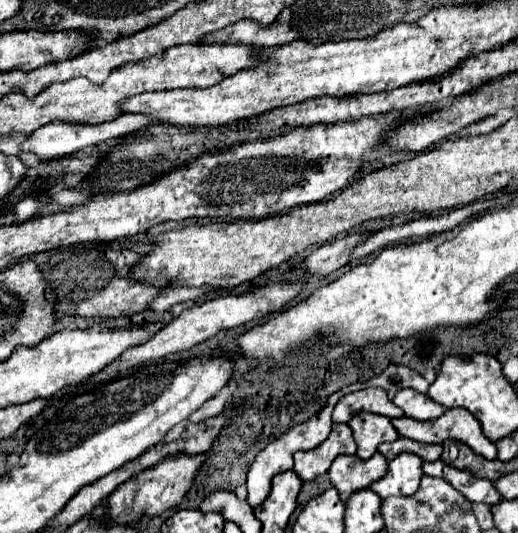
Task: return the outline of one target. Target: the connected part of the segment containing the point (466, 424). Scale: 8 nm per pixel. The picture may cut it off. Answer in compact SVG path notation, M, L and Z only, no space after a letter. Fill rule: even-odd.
M449 409L439 419L417 421L411 417L393 419L393 427L401 437L419 441L419 443L443 443L445 439L457 439L469 445L475 453L485 459L495 459L497 449L483 431L479 421L467 409Z

